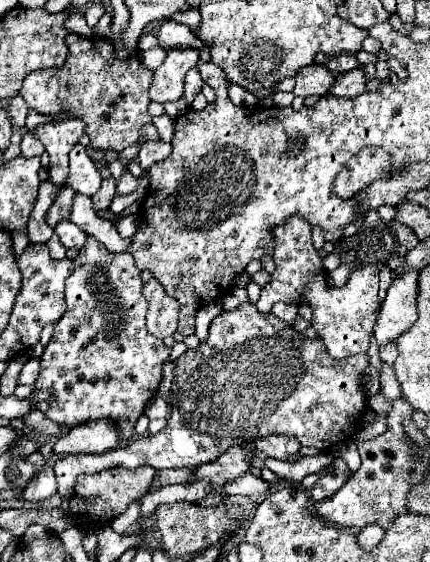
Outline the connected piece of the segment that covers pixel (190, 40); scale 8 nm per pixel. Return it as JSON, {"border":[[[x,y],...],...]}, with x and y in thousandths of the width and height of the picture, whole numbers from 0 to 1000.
{"border":[[[400,34],[381,37],[381,44],[372,48],[365,71],[372,84],[391,89],[400,84],[444,80],[465,87],[465,103],[472,109],[491,107],[488,91],[474,84],[474,75],[465,73],[437,48],[428,48],[428,44],[419,44],[419,41],[400,37]]]}

